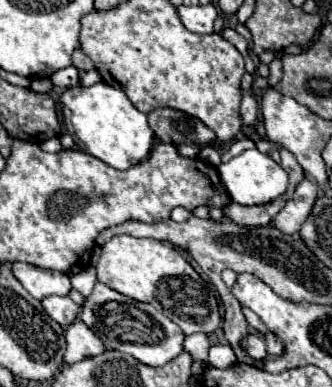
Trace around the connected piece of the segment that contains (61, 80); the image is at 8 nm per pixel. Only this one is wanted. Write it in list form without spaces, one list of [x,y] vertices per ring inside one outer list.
[[[68,66],[64,70],[58,70],[50,76],[52,84],[58,88],[70,88],[70,86],[78,86],[80,78],[78,78],[78,70],[74,66]]]

